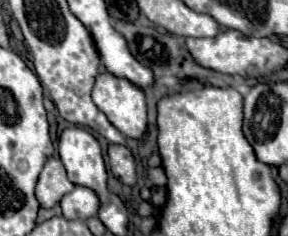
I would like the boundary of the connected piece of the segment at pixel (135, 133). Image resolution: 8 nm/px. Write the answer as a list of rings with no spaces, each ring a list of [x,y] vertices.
[[[99,73],[93,87],[95,105],[125,137],[139,139],[147,131],[145,95],[139,87],[111,73]]]

